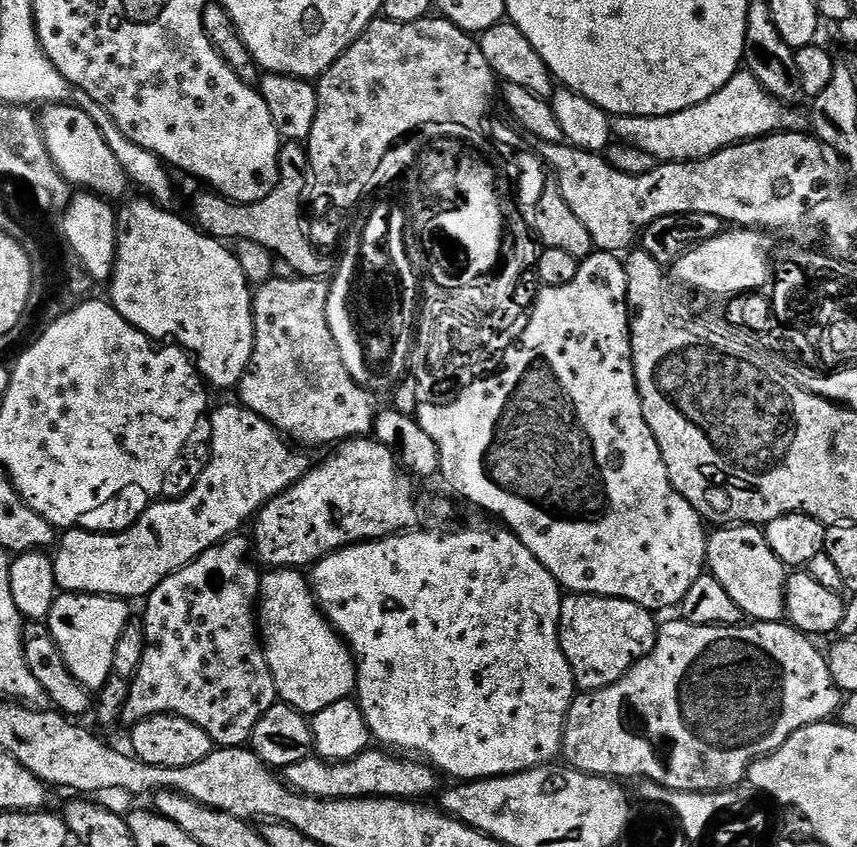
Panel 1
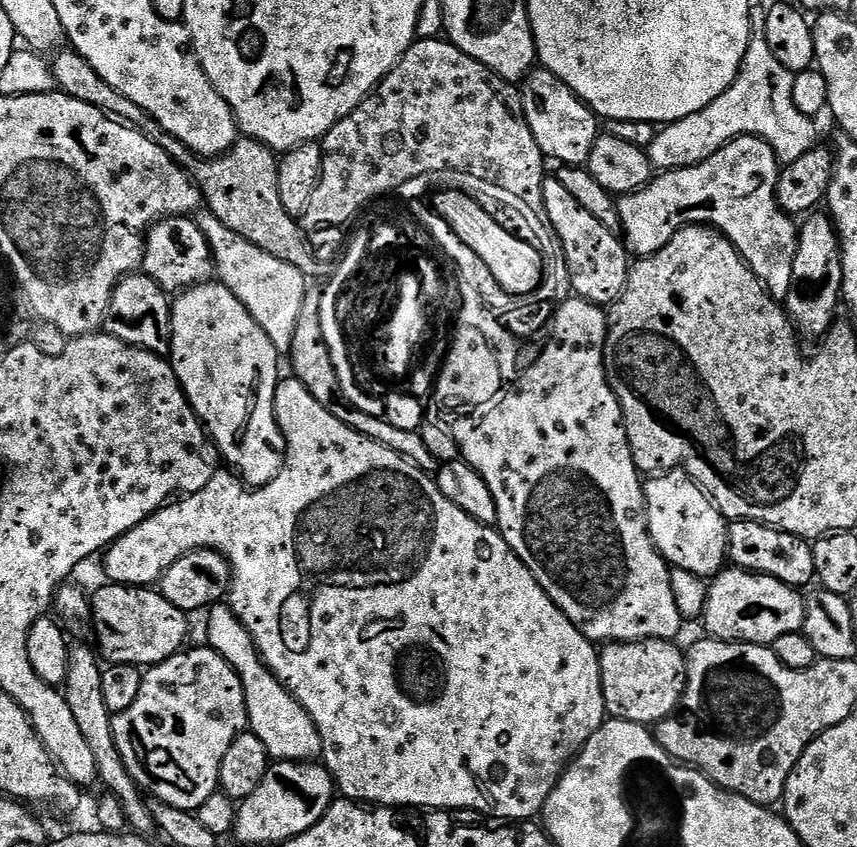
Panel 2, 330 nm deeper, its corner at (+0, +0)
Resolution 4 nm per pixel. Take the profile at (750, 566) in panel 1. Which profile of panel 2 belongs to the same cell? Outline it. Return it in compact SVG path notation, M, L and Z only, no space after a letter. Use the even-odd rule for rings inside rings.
M673 470L653 475L649 480L652 481L644 484L644 513L648 519L648 533L660 555L672 568L715 578L724 571L728 560L729 521L687 472Z

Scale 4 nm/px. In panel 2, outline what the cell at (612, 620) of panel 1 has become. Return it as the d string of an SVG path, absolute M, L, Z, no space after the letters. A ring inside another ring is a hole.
M635 640L621 644L609 642L599 649L604 710L611 719L656 726L679 709L688 681L688 661L685 649L678 645L670 640Z

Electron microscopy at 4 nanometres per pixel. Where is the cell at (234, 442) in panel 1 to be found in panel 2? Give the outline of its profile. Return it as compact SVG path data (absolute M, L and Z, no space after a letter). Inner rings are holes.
M284 378L277 384L274 410L280 433L284 435L284 469L280 471L278 478L274 478L261 488L250 488L236 475L235 471L217 470L205 488L185 495L175 502L165 504L157 512L153 512L150 518L146 518L141 524L134 526L134 530L130 530L124 536L117 538L113 544L108 545L102 556L104 572L108 575L107 579L114 584L152 586L159 581L166 569L174 562L178 562L178 558L182 558L194 550L213 548L214 551L221 552L232 568L230 596L231 599L236 599L230 604L232 613L239 616L241 622L246 626L246 630L256 644L256 649L260 651L260 657L264 659L264 664L284 683L286 690L292 693L292 697L302 705L306 714L310 714L314 726L318 726L318 734L324 743L322 763L332 775L332 779L336 781L341 797L363 802L368 806L395 806L401 810L467 810L478 812L480 815L494 820L532 820L539 817L543 813L544 803L548 801L550 794L555 790L556 782L560 779L564 769L576 759L576 753L583 748L584 743L604 725L606 713L604 695L602 694L602 678L600 677L600 654L597 645L593 641L587 640L578 630L578 626L574 626L574 622L570 622L570 618L566 618L562 614L562 610L558 610L558 606L548 597L546 590L542 590L542 586L534 578L534 574L530 574L530 570L510 551L503 535L495 527L480 524L464 513L461 508L454 506L454 502L450 502L450 498L446 498L442 494L442 490L429 473L423 472L418 465L413 464L404 456L399 456L394 450L366 438L358 430L346 426L346 422L338 422L338 418L334 418L334 414L330 414L330 410L326 410L326 406L322 406L322 402L318 402L318 398L314 398L314 394L310 394L310 390L306 390L306 386L302 386L302 382L298 382L295 378Z

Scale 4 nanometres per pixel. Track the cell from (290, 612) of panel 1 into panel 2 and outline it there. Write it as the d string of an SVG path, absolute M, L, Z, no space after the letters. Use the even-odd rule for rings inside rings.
M224 602L213 604L207 609L206 616L208 616L207 647L222 654L222 658L226 658L226 662L230 662L230 666L238 674L242 690L246 694L248 728L255 736L262 738L262 746L266 746L269 757L273 761L319 761L324 743L318 734L318 726L314 726L310 714L306 714L302 705L286 690L284 683L264 664L260 651L256 649L252 636L239 616L235 616L231 607Z

